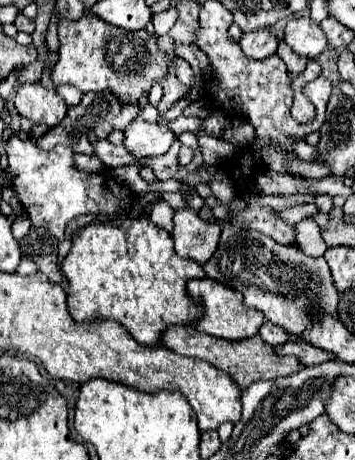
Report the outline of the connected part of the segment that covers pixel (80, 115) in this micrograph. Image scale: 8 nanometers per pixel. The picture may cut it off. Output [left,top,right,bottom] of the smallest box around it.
[60,91,124,157]

